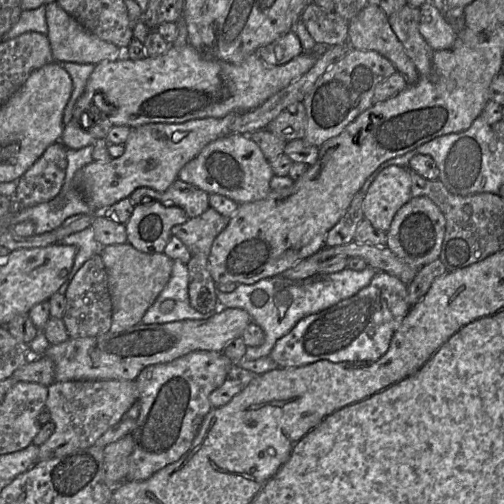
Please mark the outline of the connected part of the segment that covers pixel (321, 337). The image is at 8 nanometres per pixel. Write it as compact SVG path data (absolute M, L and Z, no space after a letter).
M377 271L371 282L355 295L299 320L286 335L276 341L269 357L278 364L278 368L304 366L321 360L350 363L377 360L388 350L394 333L410 308L407 284L394 275Z

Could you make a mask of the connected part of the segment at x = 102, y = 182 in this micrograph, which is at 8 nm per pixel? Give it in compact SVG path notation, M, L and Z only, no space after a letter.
M231 113L223 118L207 117L183 123L149 123L132 127L123 154L107 161L92 161L79 169L70 182L65 201L85 200L94 210L102 212L121 199L129 198L139 187L165 191L178 179L182 167L207 144L229 135L237 114L240 113Z

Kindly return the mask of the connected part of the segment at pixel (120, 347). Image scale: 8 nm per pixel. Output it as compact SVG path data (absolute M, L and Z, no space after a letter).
M219 301L213 311L215 314L200 320L180 320L163 324L137 324L120 332L110 330L102 335L68 340L50 345L43 355L51 358L55 364L55 381L72 380L134 380L146 367L171 362L193 351L222 352L233 339L240 337L246 327L253 321L243 309L224 308Z

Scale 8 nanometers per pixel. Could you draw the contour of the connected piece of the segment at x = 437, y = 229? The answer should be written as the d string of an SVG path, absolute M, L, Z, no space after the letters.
M412 197L395 214L387 233L387 247L405 263L421 268L439 259L445 235L446 219L428 197Z

